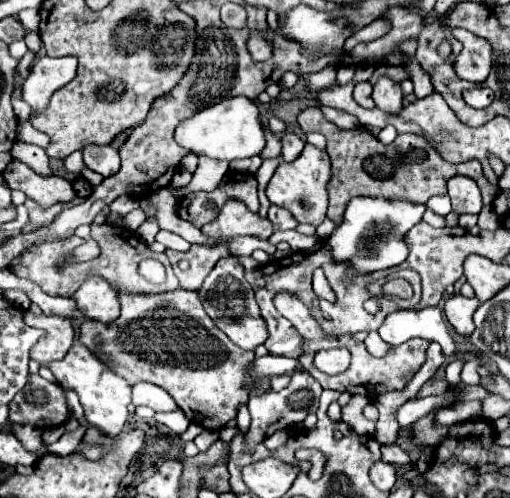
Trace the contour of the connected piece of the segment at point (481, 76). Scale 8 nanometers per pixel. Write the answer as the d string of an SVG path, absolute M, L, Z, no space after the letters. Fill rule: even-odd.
M442 25L442 29L450 31L462 43L462 51L456 55L456 63L454 63L456 75L466 81L482 83L492 69L490 43L466 29L458 29L458 27L450 29L446 25Z

